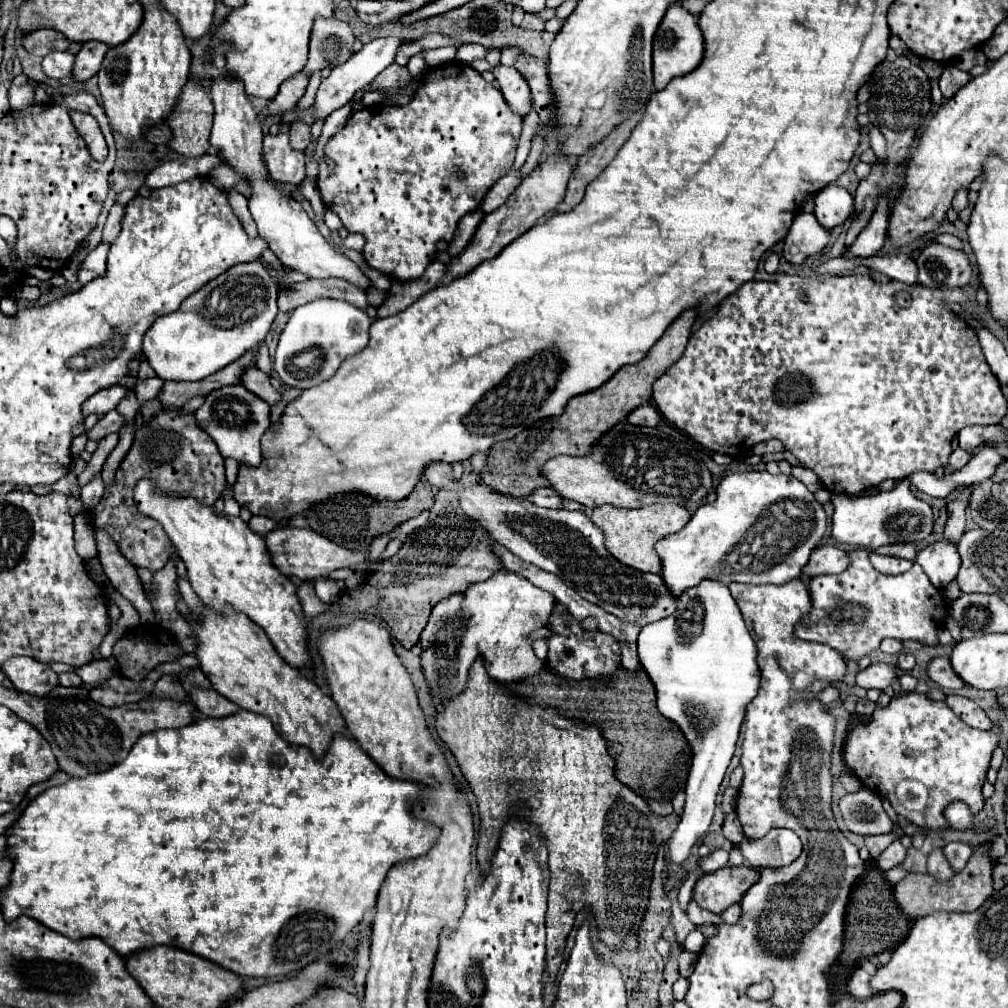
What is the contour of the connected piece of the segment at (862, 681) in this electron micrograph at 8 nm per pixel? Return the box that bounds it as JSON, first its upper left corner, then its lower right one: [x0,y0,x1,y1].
[856,662,898,688]

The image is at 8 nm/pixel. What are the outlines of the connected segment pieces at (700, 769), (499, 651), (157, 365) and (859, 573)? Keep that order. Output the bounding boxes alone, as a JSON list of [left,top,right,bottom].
[[638,578,760,870],[420,568,554,700],[144,260,278,382],[796,550,948,660]]

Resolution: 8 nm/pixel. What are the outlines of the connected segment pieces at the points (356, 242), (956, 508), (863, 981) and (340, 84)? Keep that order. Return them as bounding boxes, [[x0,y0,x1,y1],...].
[[336,234,364,250],[944,486,972,542],[848,968,876,1000],[314,36,404,118]]

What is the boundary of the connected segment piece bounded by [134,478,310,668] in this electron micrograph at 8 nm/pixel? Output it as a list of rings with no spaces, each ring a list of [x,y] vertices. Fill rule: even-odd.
[[[140,478],[136,482],[134,502],[142,514],[164,528],[176,554],[186,564],[194,592],[206,606],[222,610],[224,604],[230,604],[236,612],[246,614],[252,622],[262,626],[278,654],[290,666],[308,666],[306,622],[296,598],[296,586],[274,568],[262,536],[252,532],[238,516],[218,514],[214,506],[204,506],[192,496],[158,492],[150,478]]]

